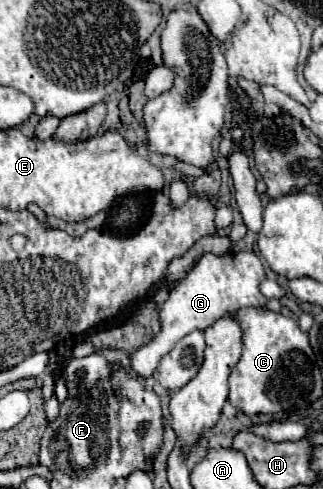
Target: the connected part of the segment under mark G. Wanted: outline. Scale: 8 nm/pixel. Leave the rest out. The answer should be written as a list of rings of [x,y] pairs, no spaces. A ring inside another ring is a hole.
[[[252,251],[240,253],[204,253],[190,273],[176,281],[170,289],[170,297],[160,309],[160,325],[162,331],[148,343],[138,349],[130,359],[130,369],[142,377],[150,377],[152,371],[158,367],[158,361],[164,353],[168,353],[182,337],[192,331],[204,331],[214,321],[228,317],[232,311],[242,307],[264,307],[266,297],[260,293],[260,283],[266,279],[264,265],[260,257]]]

